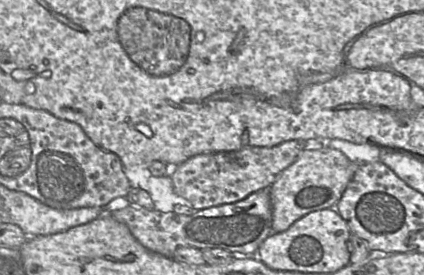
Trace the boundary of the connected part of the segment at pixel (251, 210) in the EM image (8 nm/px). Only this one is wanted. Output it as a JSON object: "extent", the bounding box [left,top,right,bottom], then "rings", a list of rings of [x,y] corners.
{"extent":[109,189,272,258],"rings":[[[269,189],[257,191],[234,203],[196,210],[192,215],[148,210],[129,203],[115,205],[109,213],[128,226],[132,235],[145,248],[171,258],[178,247],[221,248],[230,251],[234,256],[249,256],[255,253],[272,233]]]}

